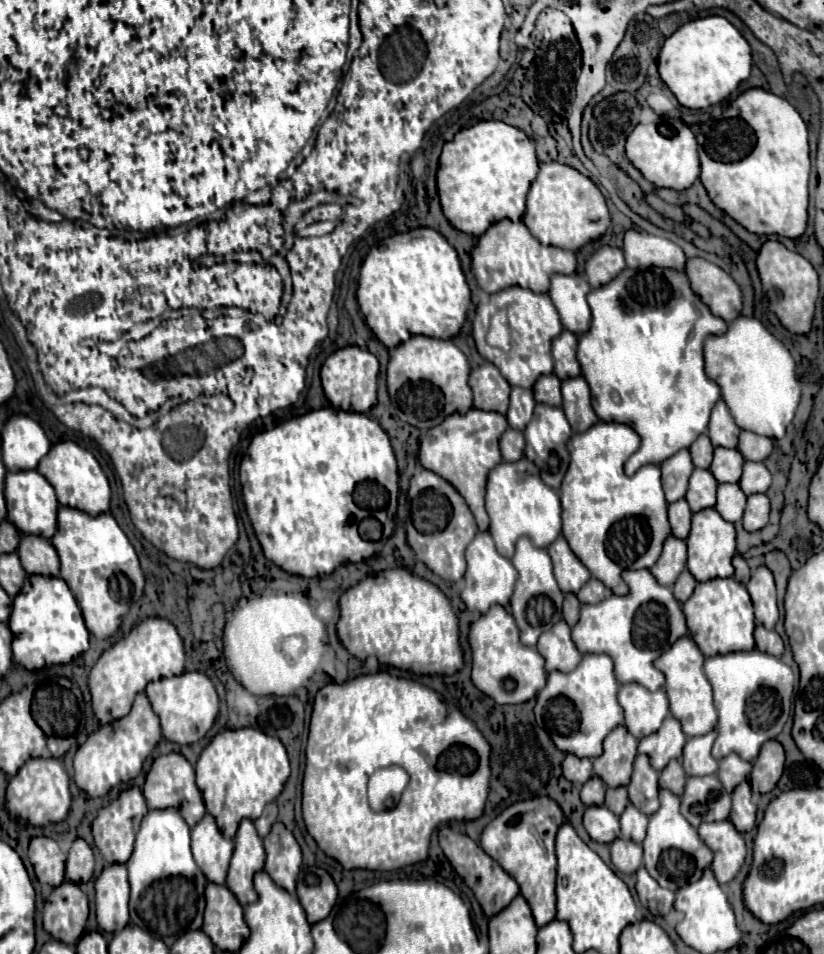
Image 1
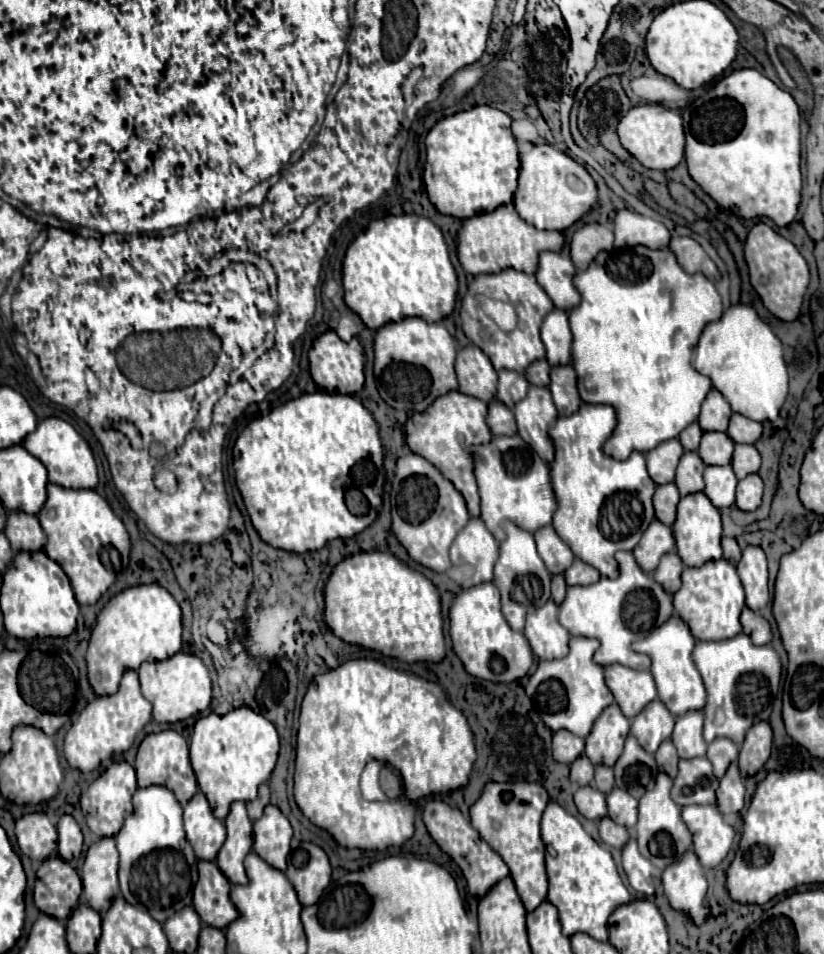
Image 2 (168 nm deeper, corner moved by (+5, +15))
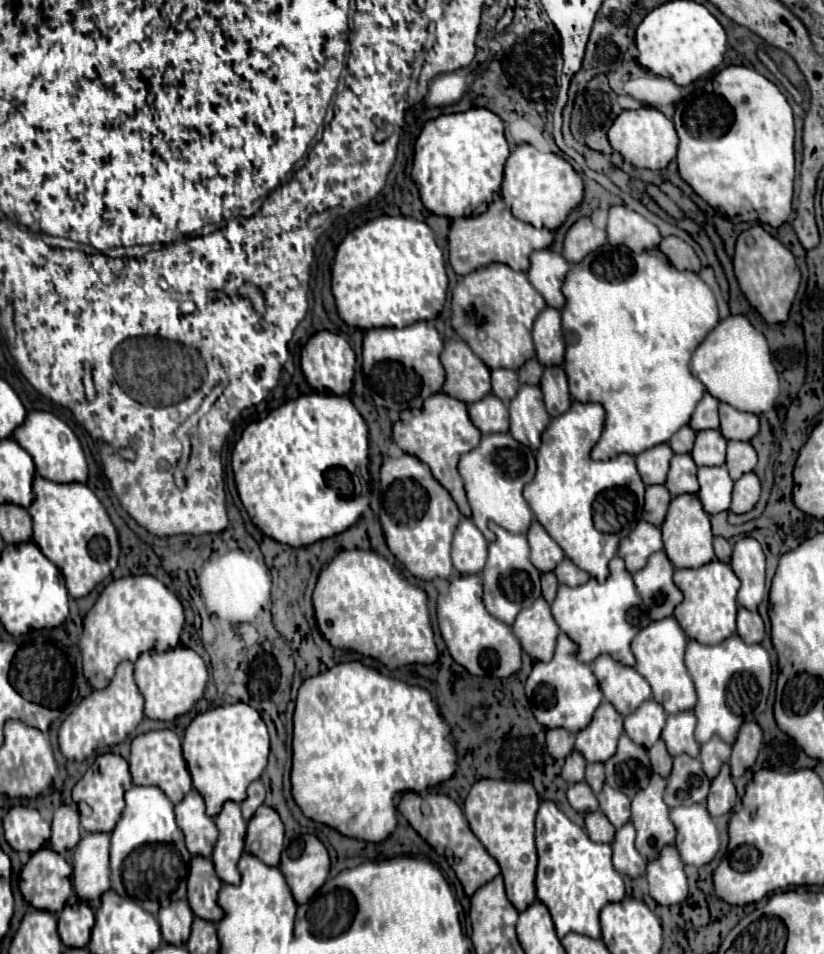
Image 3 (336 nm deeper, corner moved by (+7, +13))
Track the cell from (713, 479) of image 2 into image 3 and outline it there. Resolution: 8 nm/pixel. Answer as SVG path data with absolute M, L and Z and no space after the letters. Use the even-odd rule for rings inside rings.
M699 467L697 479L701 485L697 497L701 499L705 511L709 511L709 515L727 511L731 505L733 489L733 479L729 477L727 467Z

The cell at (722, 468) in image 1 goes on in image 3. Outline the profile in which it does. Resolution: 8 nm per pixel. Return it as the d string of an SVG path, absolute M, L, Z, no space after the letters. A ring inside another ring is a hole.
M699 431L691 455L699 467L725 465L725 447L727 447L727 441L721 435L721 431Z

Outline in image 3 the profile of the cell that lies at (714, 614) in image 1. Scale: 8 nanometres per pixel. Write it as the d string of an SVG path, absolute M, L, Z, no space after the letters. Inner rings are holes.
M719 559L709 561L705 567L697 569L677 569L673 581L683 593L683 601L675 607L675 619L681 623L687 637L699 643L721 643L737 631L735 615L737 615L737 591L739 579L727 563Z

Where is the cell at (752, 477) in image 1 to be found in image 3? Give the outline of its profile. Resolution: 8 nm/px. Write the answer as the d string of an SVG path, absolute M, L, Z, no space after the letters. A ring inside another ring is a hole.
M727 443L727 469L733 481L753 471L757 465L757 453L751 443Z

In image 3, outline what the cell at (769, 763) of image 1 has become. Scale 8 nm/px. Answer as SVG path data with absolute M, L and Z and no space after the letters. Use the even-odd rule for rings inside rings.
M755 721L745 723L745 727L741 727L741 731L737 735L737 741L735 741L733 753L731 753L733 779L739 779L755 763L755 759L761 751L761 743L763 743L761 727Z

